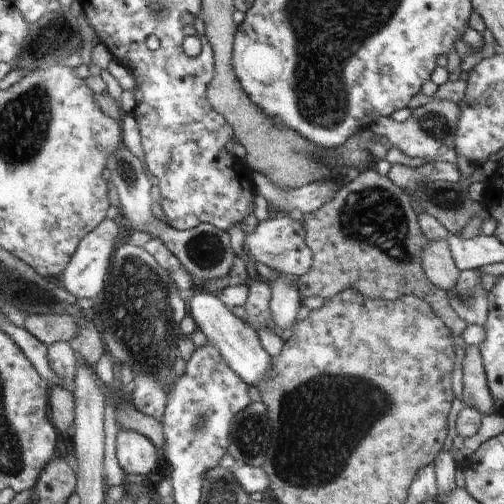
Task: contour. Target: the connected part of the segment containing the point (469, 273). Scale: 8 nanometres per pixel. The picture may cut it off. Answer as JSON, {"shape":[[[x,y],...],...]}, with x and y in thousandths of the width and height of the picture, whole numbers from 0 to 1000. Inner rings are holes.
{"shape":[[[940,534],[915,538],[901,571],[887,579],[893,611],[925,643],[952,645],[964,639],[968,623],[968,577],[954,565],[954,548]]]}

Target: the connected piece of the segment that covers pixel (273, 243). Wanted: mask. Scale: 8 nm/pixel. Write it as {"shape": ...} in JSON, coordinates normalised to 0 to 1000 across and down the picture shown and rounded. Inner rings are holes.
{"shape":[[[573,425],[538,427],[530,435],[512,438],[502,460],[488,462],[482,482],[500,512],[554,542],[575,542],[593,550],[607,544],[621,518],[615,492],[599,464],[599,437],[579,435]]]}

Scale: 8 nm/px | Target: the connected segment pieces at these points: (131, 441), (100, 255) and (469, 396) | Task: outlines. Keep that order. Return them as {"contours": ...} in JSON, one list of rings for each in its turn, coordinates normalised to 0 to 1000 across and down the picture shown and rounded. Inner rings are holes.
{"contours":[[[[240,851],[230,865],[230,905],[250,942],[280,940],[294,948],[310,942],[321,899],[298,877],[296,867],[282,865],[282,859],[270,855]]],[[[226,433],[210,437],[202,452],[187,452],[163,478],[163,492],[155,494],[155,508],[147,508],[147,524],[129,532],[119,548],[123,565],[151,591],[181,591],[212,560],[218,508],[226,500],[226,480],[234,476],[238,452]]],[[[923,687],[917,738],[919,774],[913,792],[921,798],[921,806],[946,810],[960,823],[984,821],[958,714],[946,687]]]]}

